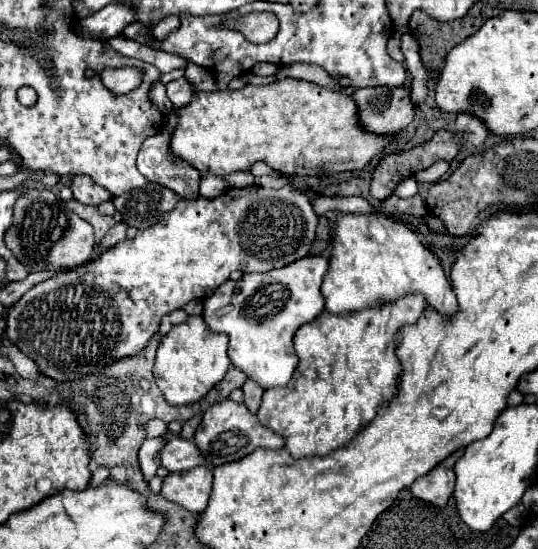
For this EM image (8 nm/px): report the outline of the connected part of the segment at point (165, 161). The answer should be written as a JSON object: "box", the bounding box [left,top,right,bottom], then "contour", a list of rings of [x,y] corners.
{"box":[138,130,200,200],"contour":[[[160,130],[158,134],[144,140],[138,152],[140,174],[148,182],[170,188],[184,200],[198,198],[200,172],[182,158],[176,158],[168,150],[168,142],[170,142],[168,130]]]}

